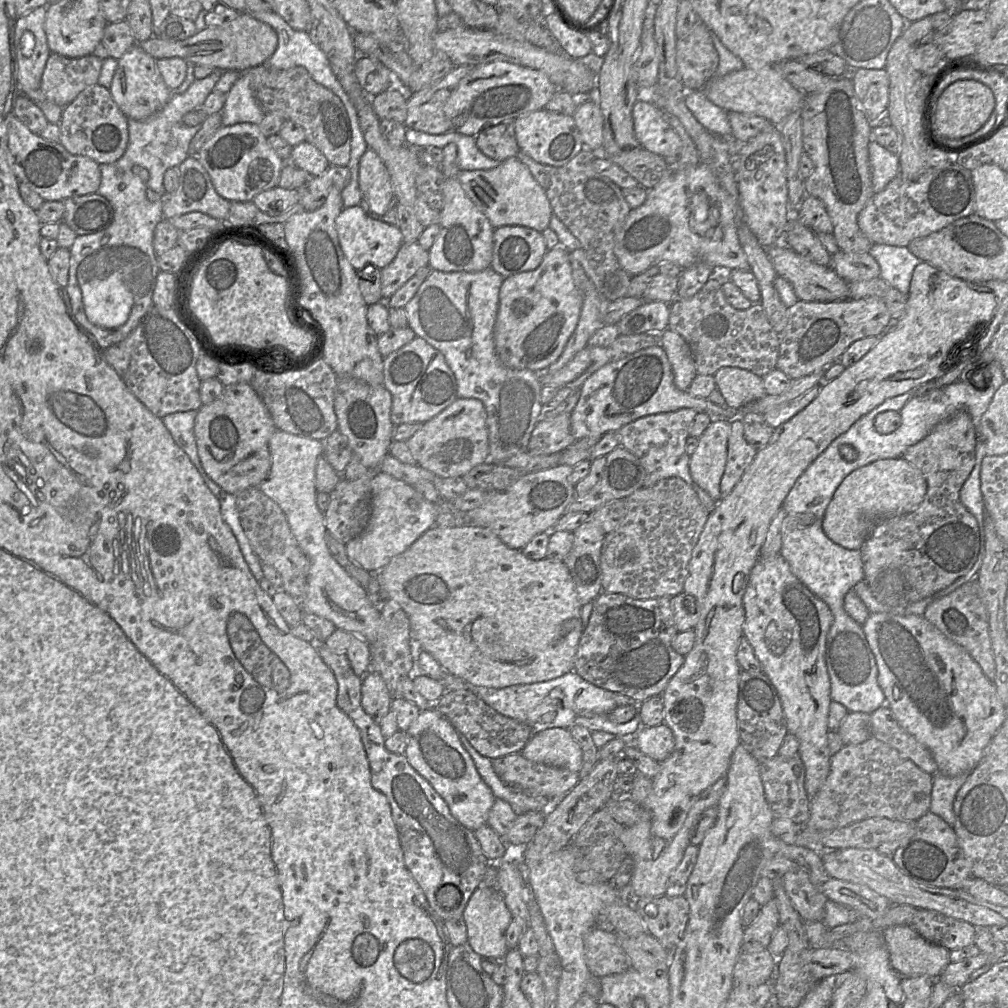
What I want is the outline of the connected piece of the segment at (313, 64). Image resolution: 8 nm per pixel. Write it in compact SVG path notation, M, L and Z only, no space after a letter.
M274 11L252 12L251 15L257 20L270 25L277 33L277 48L270 56L270 58L264 63L266 66L278 70L285 70L296 66L302 66L308 71L309 75L315 82L331 90L343 102L348 114L352 137L350 160L347 165L347 168L351 173L351 179L349 184L341 191L341 196L344 208L359 205L360 201L362 200L362 194L358 182L359 163L362 155L368 149L368 146L359 124L359 117L355 104L340 83L337 76L334 74L327 55L321 50L313 36L308 31L293 29L280 15L278 15Z

